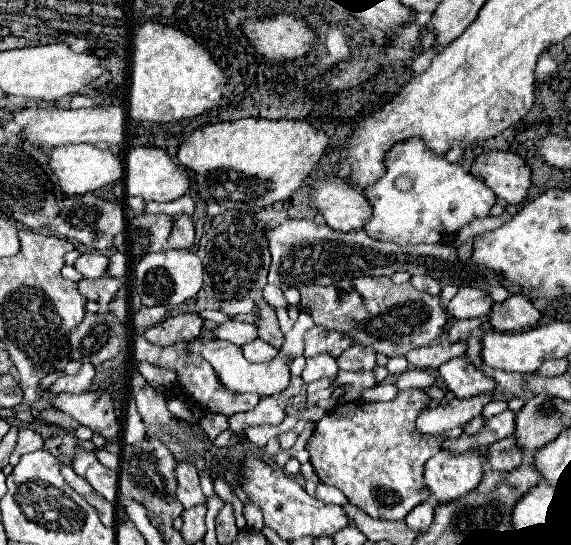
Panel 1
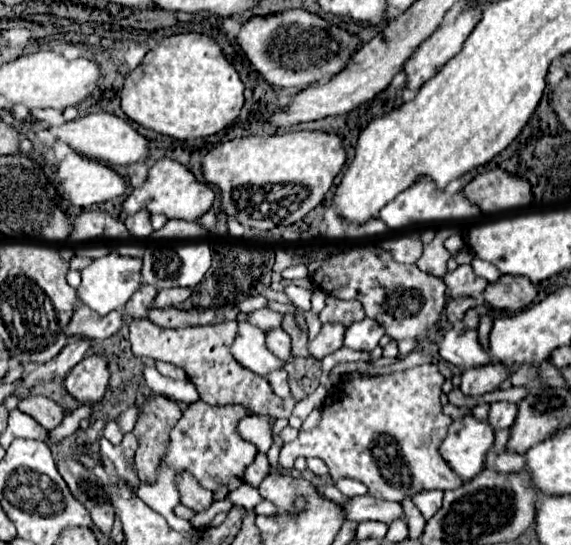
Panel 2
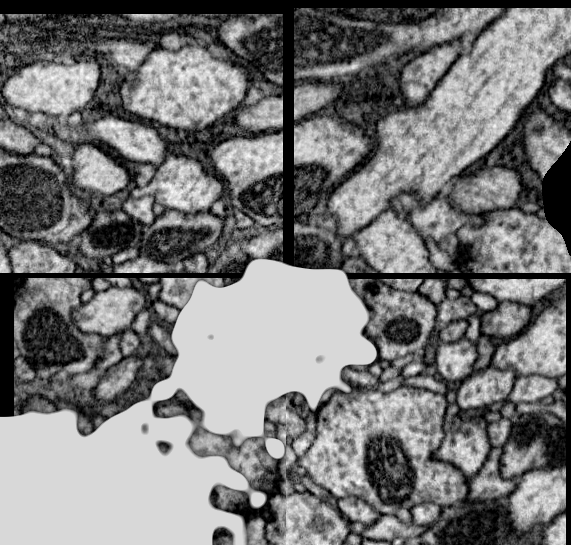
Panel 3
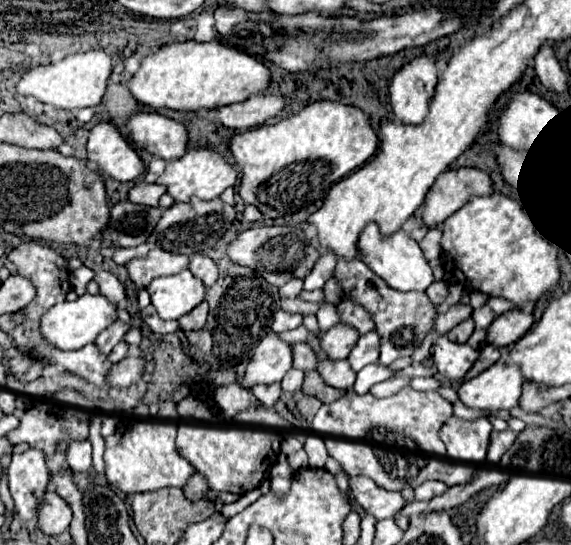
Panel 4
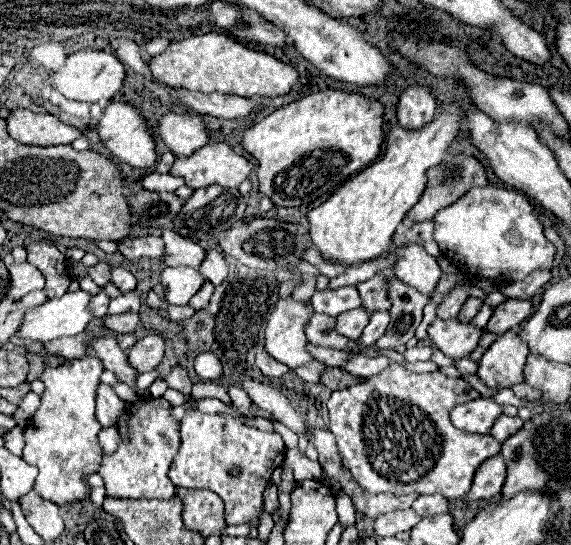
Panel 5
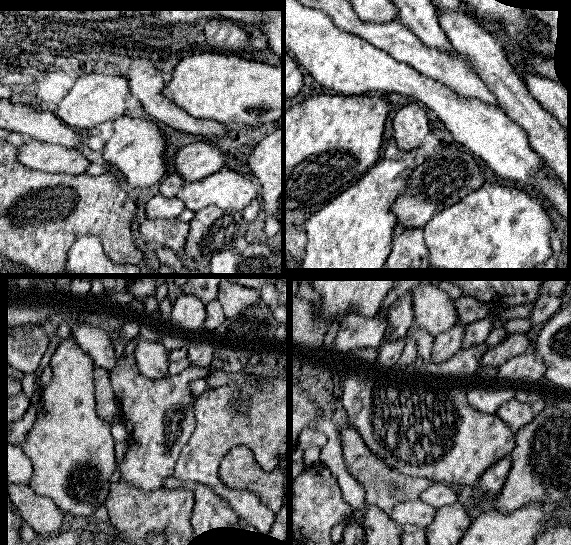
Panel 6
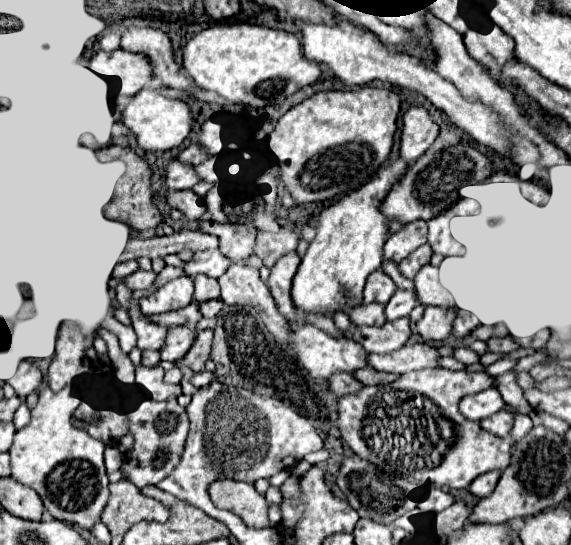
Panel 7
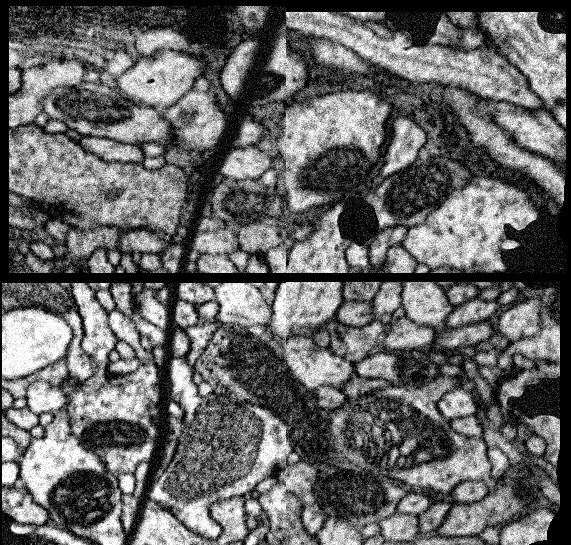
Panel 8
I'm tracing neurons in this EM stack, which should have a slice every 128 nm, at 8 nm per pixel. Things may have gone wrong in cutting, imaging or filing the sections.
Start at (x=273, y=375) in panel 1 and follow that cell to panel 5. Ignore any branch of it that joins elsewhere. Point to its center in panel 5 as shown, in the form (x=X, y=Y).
(x=286, y=331)

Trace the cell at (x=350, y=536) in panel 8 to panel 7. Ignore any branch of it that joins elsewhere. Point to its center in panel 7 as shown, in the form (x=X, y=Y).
(x=374, y=541)

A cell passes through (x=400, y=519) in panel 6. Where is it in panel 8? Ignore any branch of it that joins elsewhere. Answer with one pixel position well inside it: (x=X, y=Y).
(x=398, y=529)

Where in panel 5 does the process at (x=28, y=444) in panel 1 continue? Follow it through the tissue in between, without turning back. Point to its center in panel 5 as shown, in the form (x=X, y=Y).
(x=63, y=442)

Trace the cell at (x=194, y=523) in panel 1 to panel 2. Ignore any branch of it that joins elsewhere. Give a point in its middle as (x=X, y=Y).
(x=191, y=495)

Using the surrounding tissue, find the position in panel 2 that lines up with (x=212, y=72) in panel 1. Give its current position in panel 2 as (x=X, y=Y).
(x=228, y=89)

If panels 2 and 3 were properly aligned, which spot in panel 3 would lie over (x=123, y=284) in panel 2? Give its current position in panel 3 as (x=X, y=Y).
(x=138, y=307)

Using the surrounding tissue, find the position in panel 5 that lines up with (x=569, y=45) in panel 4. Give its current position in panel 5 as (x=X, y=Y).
(x=570, y=42)

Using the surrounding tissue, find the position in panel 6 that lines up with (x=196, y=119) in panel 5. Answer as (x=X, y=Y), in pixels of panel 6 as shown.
(x=190, y=144)

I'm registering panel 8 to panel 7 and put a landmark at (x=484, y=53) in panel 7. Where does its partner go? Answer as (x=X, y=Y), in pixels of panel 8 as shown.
(x=465, y=60)

